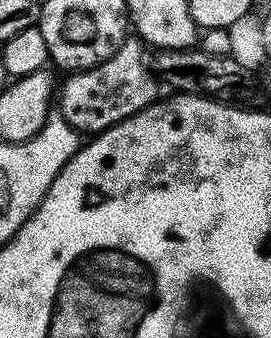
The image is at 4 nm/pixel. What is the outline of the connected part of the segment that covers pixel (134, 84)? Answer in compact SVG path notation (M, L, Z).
M127 37L124 38L122 45L103 63L98 63L95 67L84 71L68 74L63 88L60 86L57 91L58 114L74 131L87 137L94 137L99 132L108 131L113 125L133 117L138 111L144 111L146 107L150 107L160 98L159 87L161 88L161 83L149 62L149 55L147 59L147 54L149 54L148 48L138 38Z

